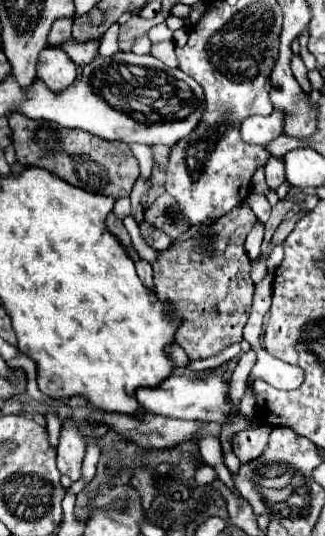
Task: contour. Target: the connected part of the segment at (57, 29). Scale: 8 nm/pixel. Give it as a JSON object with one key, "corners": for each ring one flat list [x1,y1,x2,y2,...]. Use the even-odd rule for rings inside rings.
{"corners":[[58,18,54,24,52,24,52,30,48,34,48,44,62,44,62,42,68,42,72,40,72,18]]}

